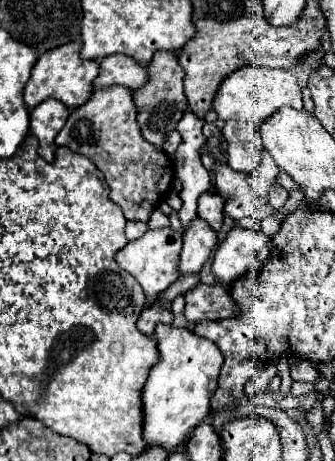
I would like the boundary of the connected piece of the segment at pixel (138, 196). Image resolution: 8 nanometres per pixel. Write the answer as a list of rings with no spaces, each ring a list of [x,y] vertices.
[[[113,85],[95,91],[93,99],[71,111],[67,125],[57,135],[55,143],[89,157],[99,171],[103,171],[111,187],[111,199],[123,209],[125,219],[147,223],[153,209],[157,209],[173,189],[173,159],[141,135],[133,93],[127,87]]]

